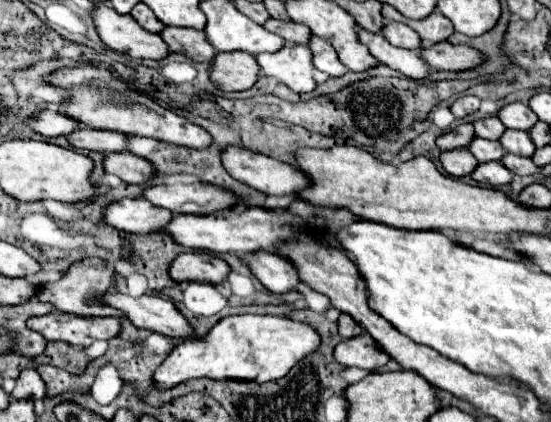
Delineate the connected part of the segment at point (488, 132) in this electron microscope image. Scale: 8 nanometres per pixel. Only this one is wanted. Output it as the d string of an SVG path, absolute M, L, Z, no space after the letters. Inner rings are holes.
M488 116L484 120L476 120L474 130L476 130L476 136L480 136L480 138L498 140L506 128L504 128L504 124L500 124L500 120L496 116Z

